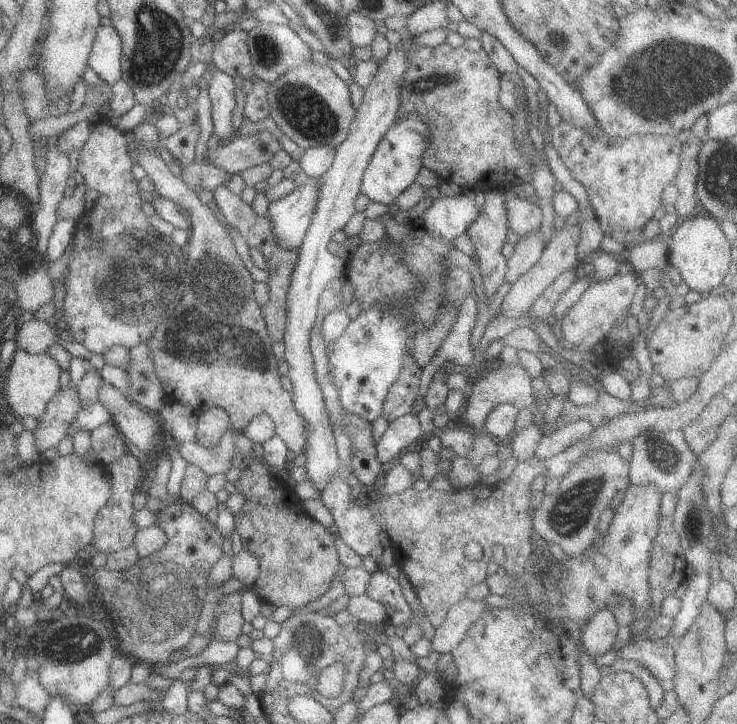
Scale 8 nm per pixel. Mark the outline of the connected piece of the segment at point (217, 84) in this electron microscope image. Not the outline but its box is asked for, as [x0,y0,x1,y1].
[208,71,237,145]

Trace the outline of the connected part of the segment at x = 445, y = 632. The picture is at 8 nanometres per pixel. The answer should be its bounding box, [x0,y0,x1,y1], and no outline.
[428,598,487,654]

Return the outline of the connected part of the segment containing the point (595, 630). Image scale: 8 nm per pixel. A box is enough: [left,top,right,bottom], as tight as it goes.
[579,606,618,662]

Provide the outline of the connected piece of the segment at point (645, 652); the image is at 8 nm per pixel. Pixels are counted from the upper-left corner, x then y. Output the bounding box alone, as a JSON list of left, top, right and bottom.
[617,639,674,692]

